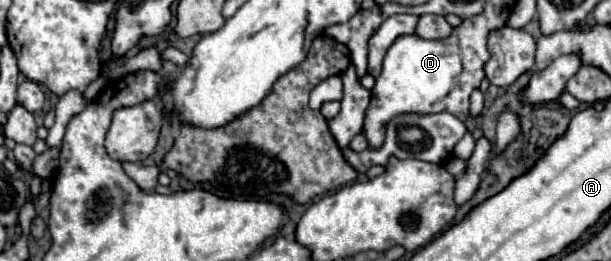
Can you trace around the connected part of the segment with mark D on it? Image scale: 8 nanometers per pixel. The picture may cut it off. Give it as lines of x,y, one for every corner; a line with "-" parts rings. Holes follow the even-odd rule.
455,29
445,39
421,39
417,35
401,35
389,47
383,59
383,71
375,79
371,91
371,103
365,115
363,131
367,135
369,147
381,145
385,139
385,121
393,119
397,113
439,113
449,111
451,115
465,121
469,117
469,107
451,105
451,89
459,85
459,73
463,71
461,47
-
441,99
441,101
439,101
-
435,103
435,105
433,105

